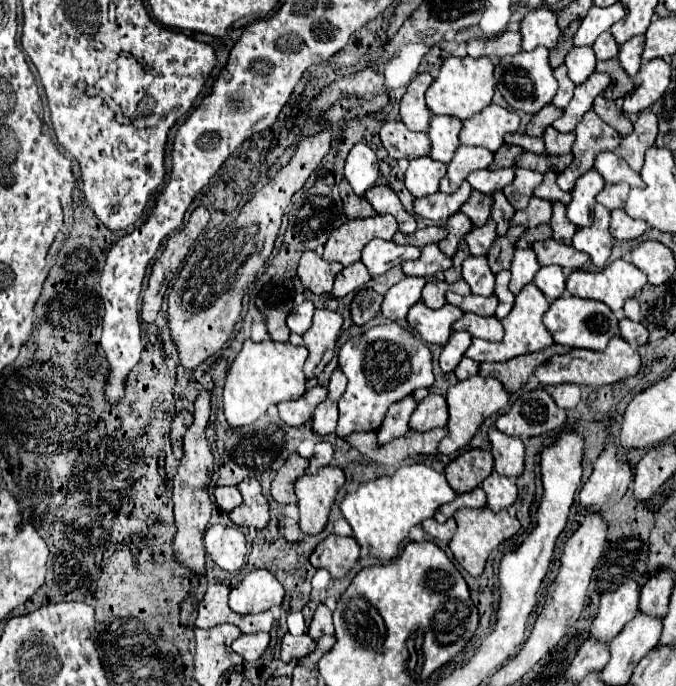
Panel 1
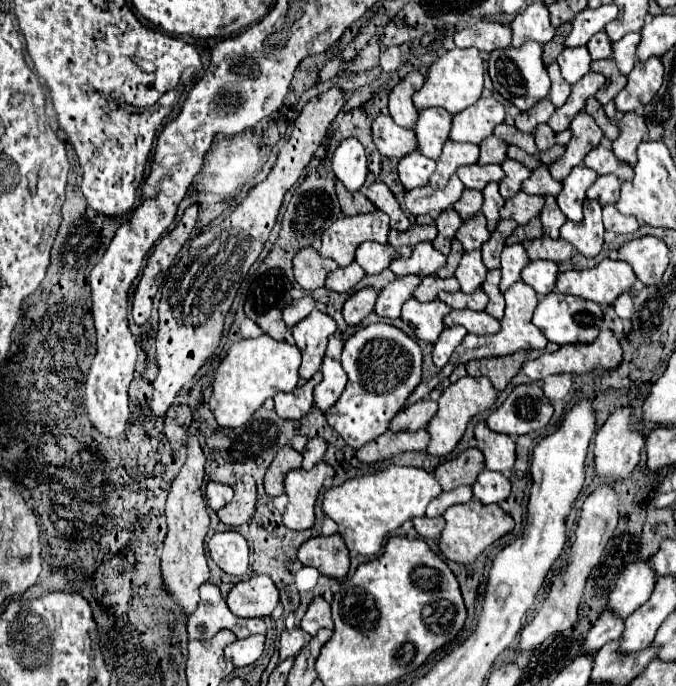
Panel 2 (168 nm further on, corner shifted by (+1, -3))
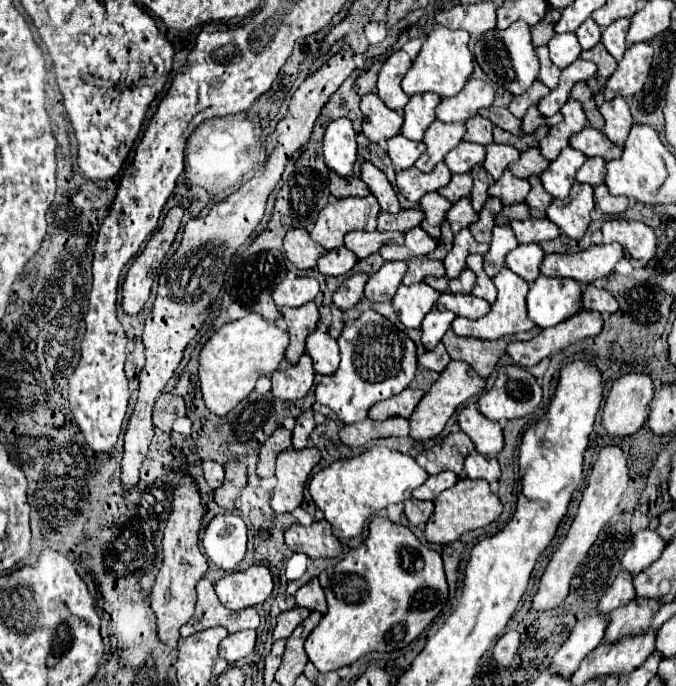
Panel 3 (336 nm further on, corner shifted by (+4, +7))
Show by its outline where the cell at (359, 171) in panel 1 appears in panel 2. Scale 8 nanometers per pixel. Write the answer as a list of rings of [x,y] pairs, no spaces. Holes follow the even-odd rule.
[[[343,139],[341,145],[333,153],[333,171],[339,181],[347,187],[347,191],[359,191],[369,173],[367,157],[363,145],[355,139]]]

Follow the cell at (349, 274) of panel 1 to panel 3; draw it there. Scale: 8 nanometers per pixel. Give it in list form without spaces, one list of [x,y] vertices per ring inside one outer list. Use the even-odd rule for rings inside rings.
[[[338,247],[334,251],[328,251],[316,263],[316,267],[322,275],[332,275],[332,277],[348,273],[354,265],[356,265],[356,255],[346,247]]]

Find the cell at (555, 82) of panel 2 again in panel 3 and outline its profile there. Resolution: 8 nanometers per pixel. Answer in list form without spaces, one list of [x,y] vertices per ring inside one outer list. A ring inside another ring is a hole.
[[[538,47],[538,49],[536,49],[536,55],[538,55],[538,59],[540,59],[540,73],[538,73],[538,79],[540,79],[548,89],[554,89],[554,85],[558,85],[560,69],[550,61],[546,47]]]

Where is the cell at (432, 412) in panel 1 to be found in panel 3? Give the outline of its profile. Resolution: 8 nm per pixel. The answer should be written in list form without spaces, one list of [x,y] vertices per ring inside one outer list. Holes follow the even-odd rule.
[[[404,389],[402,393],[382,401],[382,403],[376,403],[370,407],[368,415],[370,419],[388,419],[388,417],[404,417],[408,419],[414,411],[414,407],[418,405],[418,401],[422,399],[424,391],[420,389]]]

